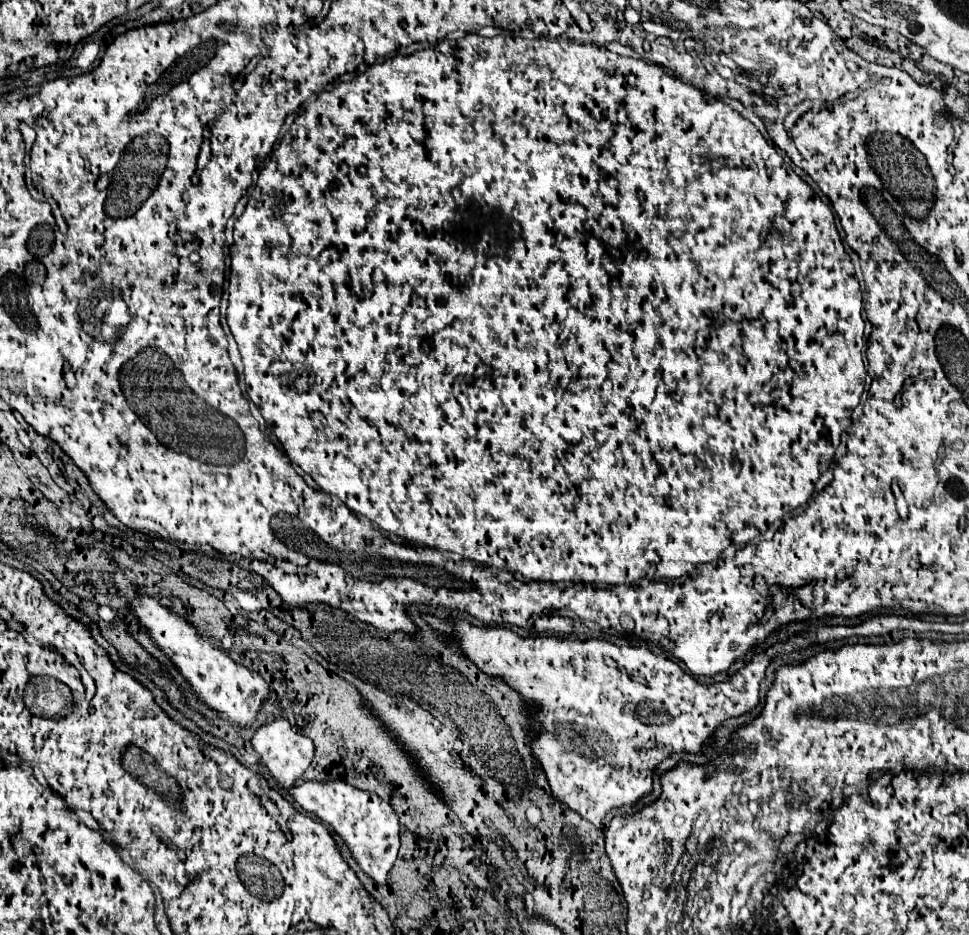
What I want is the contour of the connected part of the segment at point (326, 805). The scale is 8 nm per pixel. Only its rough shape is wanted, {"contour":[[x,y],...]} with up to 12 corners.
{"contour":[[341,780],[291,788],[329,824],[361,870],[385,884],[399,816]]}

